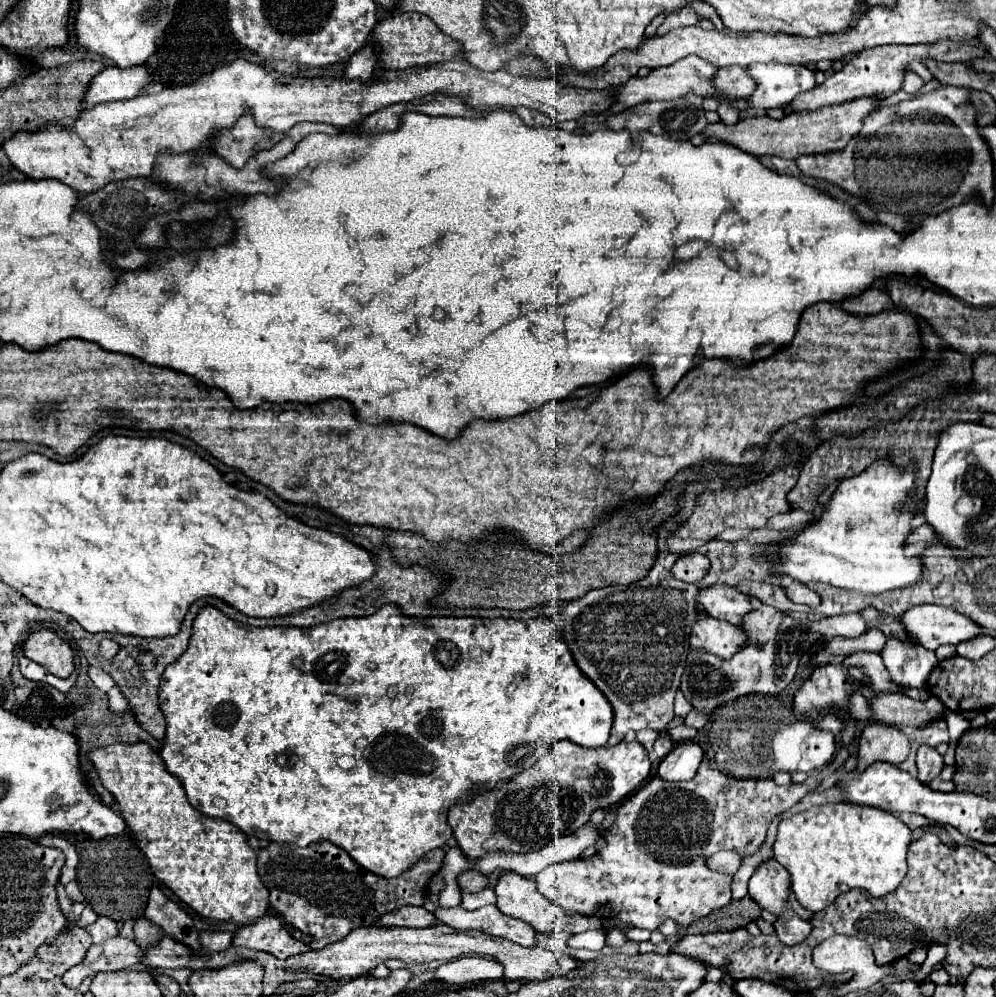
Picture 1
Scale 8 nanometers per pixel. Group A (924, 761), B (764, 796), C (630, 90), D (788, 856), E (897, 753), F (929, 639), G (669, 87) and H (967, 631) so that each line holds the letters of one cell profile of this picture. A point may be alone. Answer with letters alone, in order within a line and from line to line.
A
B
C G
D
E
F H

